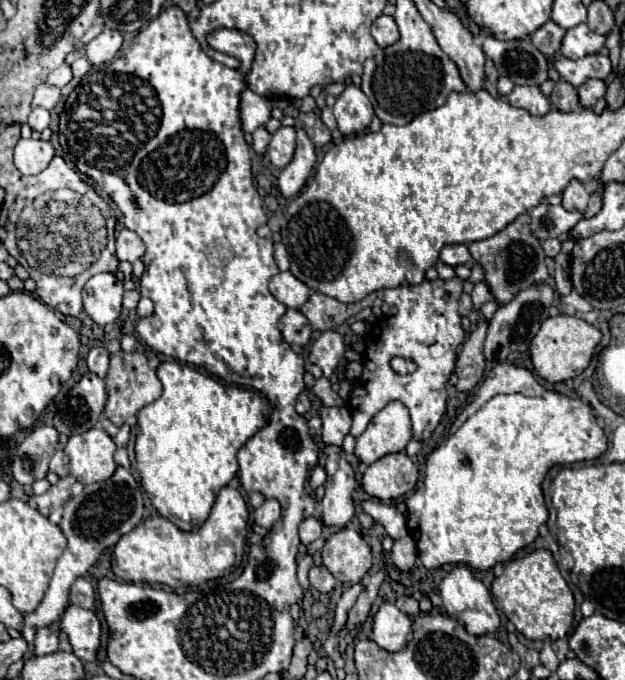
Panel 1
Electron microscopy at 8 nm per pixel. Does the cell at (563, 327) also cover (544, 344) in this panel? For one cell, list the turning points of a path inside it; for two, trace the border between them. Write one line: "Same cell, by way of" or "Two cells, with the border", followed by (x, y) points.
Same cell, by way of (542, 335)

